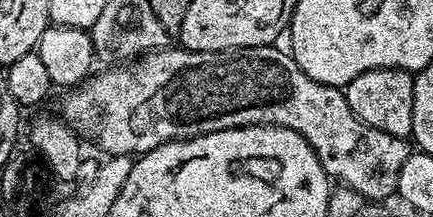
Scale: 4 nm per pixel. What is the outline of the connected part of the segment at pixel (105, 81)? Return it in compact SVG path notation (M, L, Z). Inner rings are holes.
M273 44L270 46L255 46L254 48L240 48L238 50L219 50L218 52L194 52L183 48L175 48L176 50L172 50L173 48L149 50L127 64L112 64L107 68L100 68L104 70L98 71L99 69L97 69L95 72L88 74L79 85L65 93L68 95L64 98L62 117L80 135L81 139L88 140L88 138L93 138L105 150L103 153L108 156L114 154L139 156L161 146L163 142L173 142L178 138L193 138L199 134L214 130L225 130L226 128L238 128L239 126L281 126L282 128L290 128L294 132L301 134L308 141L310 148L314 148L314 152L318 156L322 168L327 172L329 179L336 181L337 178L337 183L340 186L348 186L354 192L358 192L361 199L364 200L382 199L395 194L396 185L398 184L398 172L402 172L402 164L406 164L410 153L410 147L407 146L409 143L398 136L390 136L390 132L382 132L378 128L368 126L362 120L358 120L358 116L354 116L354 112L350 108L350 104L346 100L341 87L327 86L310 76L306 76L306 72L302 72L302 68L298 68L298 64L293 60L291 53L287 49L279 50L278 47L279 45Z

